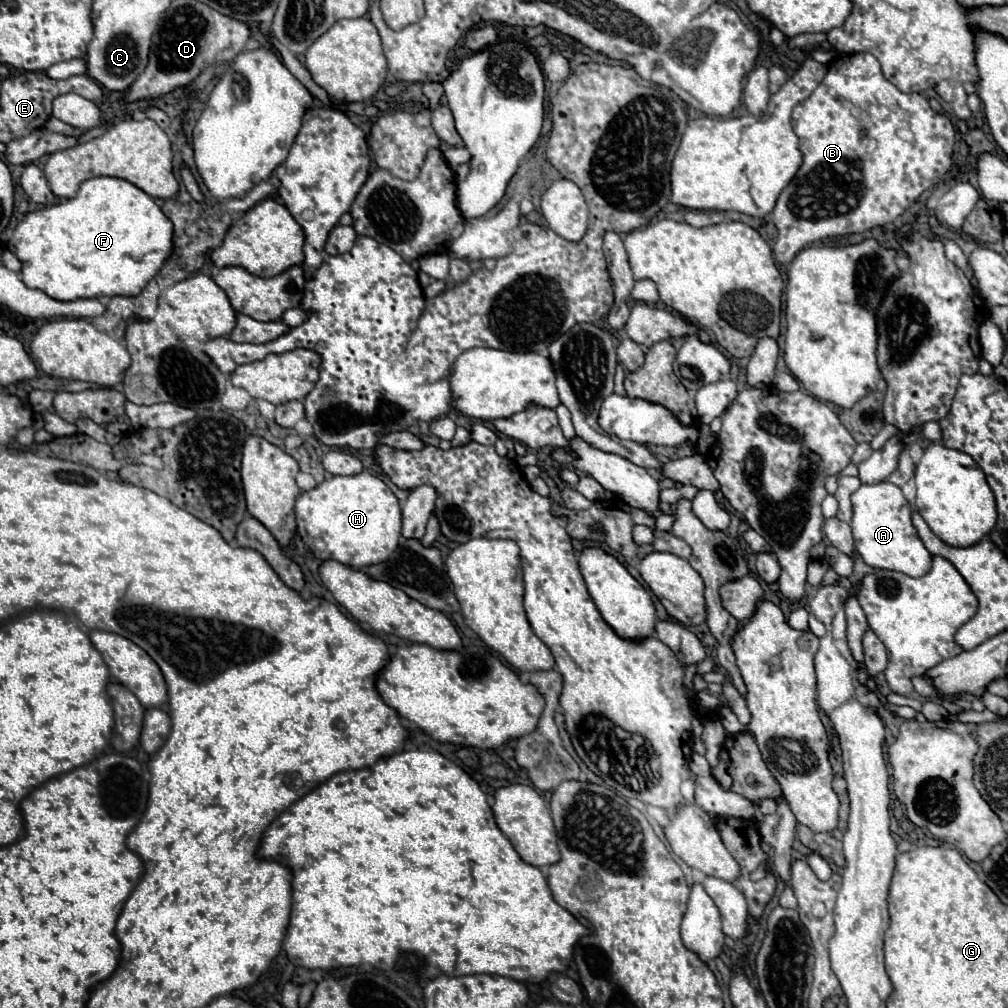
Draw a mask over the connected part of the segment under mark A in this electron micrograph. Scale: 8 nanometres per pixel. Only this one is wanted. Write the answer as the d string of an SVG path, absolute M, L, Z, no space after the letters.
M888 481L876 483L876 485L860 485L856 493L852 493L852 505L854 505L854 517L852 517L852 535L854 535L854 545L860 557L864 559L866 565L874 569L892 569L906 573L910 577L922 577L930 571L932 567L932 555L924 547L922 539L918 537L914 525L912 525L912 505L906 501L902 495L900 487Z

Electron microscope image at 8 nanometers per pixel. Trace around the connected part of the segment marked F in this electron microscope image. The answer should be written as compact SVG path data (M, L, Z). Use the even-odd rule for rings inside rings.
M92 177L82 183L82 189L74 199L28 213L14 229L8 249L22 261L24 283L30 289L48 293L52 299L74 301L80 297L136 297L170 257L172 235L172 221L148 193L126 179Z

